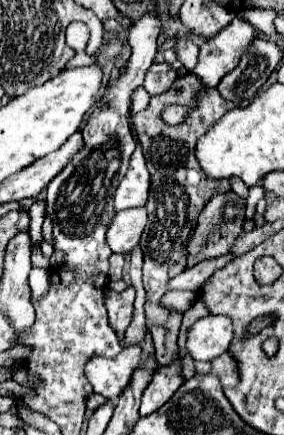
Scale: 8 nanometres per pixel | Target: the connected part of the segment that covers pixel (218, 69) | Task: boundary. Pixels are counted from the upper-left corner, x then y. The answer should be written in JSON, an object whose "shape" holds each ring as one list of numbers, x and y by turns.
{"shape":[[234,18,222,32,200,46,198,64,190,74,194,74,204,88,214,88,224,74,236,68,250,40,254,40,254,28,248,22]]}

